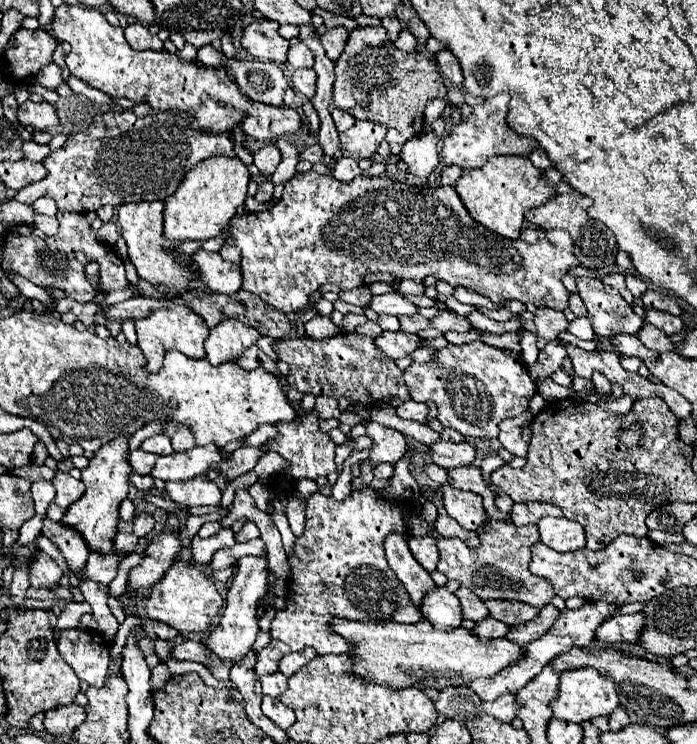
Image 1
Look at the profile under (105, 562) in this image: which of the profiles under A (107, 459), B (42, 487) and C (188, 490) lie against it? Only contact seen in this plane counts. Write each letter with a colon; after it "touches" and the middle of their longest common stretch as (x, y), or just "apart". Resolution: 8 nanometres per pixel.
A: touches (101, 554)
B: apart
C: apart

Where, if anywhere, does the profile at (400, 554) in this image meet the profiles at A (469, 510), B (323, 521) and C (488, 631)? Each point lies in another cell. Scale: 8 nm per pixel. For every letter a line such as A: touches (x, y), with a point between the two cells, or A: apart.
A: apart
B: touches (393, 570)
C: apart

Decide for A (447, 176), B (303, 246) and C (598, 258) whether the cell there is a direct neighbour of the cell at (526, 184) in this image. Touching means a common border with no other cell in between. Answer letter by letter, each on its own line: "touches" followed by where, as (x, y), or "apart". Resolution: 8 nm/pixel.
A: touches (458, 178)
B: touches (479, 222)
C: touches (539, 205)

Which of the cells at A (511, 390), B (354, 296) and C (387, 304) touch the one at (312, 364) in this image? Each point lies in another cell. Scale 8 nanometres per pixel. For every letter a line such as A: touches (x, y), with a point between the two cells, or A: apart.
A: touches (405, 385)
B: apart
C: apart

